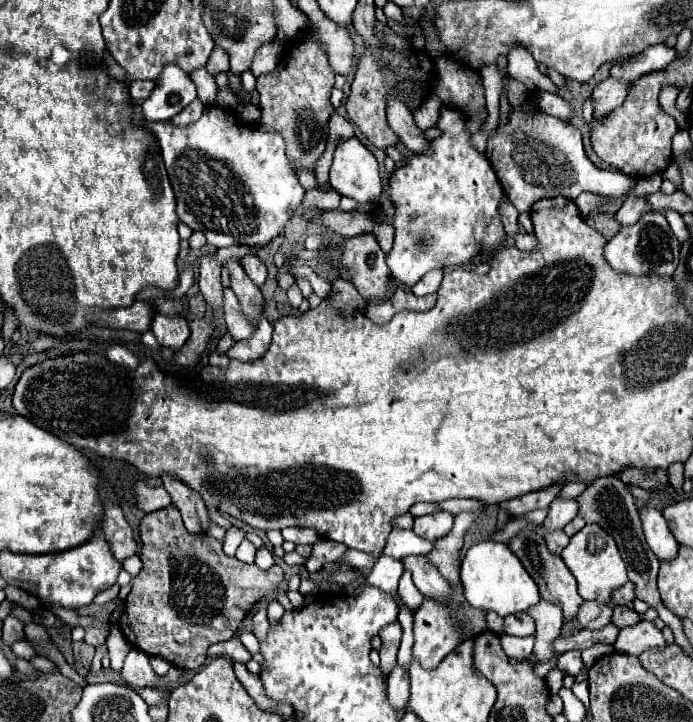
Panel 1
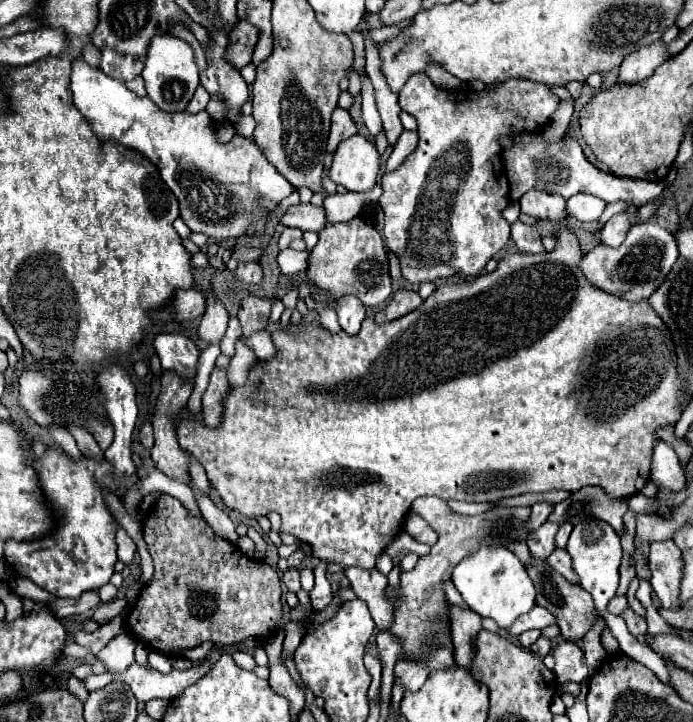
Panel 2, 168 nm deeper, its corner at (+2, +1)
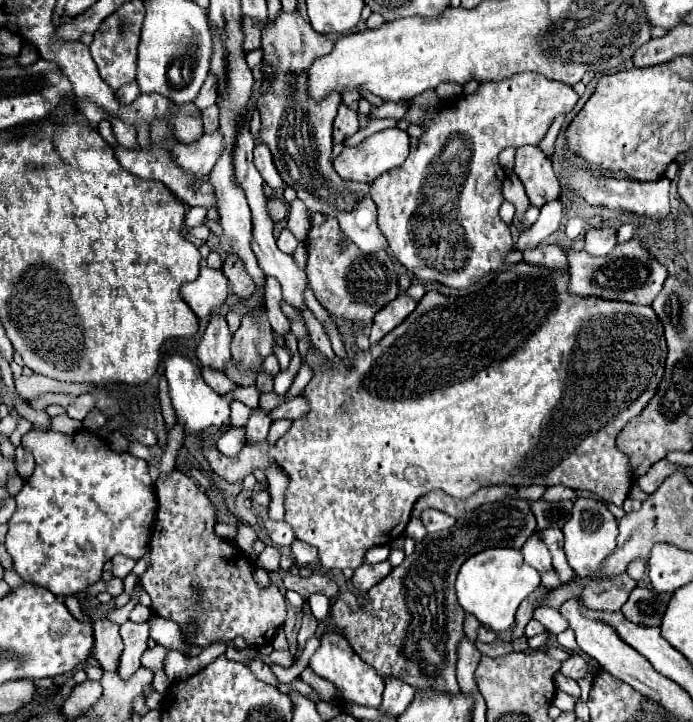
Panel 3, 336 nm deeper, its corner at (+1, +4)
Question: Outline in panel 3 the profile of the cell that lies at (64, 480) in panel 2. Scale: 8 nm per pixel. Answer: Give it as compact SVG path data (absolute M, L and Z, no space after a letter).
M30 430L22 436L22 446L32 452L36 468L16 494L18 508L8 520L10 530L4 546L24 582L34 582L56 596L70 596L98 582L104 562L112 556L124 554L138 560L148 552L150 530L156 518L156 492L146 460L130 452L112 450L106 440L88 430L78 430L70 436L54 430Z

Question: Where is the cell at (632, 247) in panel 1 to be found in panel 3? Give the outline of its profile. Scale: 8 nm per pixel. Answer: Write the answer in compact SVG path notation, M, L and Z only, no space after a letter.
M638 240L618 244L608 256L600 258L586 254L584 250L570 252L568 262L570 262L568 292L574 296L594 296L594 298L622 300L632 304L652 304L668 276L666 268L660 262L656 262Z

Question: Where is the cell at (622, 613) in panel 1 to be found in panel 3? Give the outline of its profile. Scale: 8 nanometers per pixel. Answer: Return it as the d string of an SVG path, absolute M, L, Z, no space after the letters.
M634 588L626 604L622 606L622 612L634 624L660 626L666 606L668 606L668 596L656 594L654 590L648 588Z

